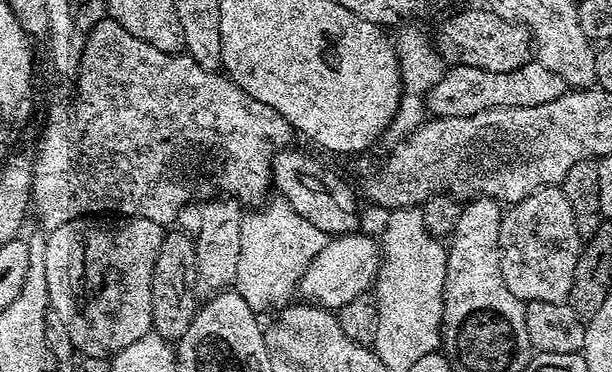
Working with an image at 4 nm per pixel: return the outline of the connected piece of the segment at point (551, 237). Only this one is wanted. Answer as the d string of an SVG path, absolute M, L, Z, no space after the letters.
M562 186L537 189L529 197L510 204L504 210L499 230L501 277L505 277L509 293L518 299L527 303L564 302L571 294L573 269L577 269L580 250L577 221L573 221L573 209L569 206Z

